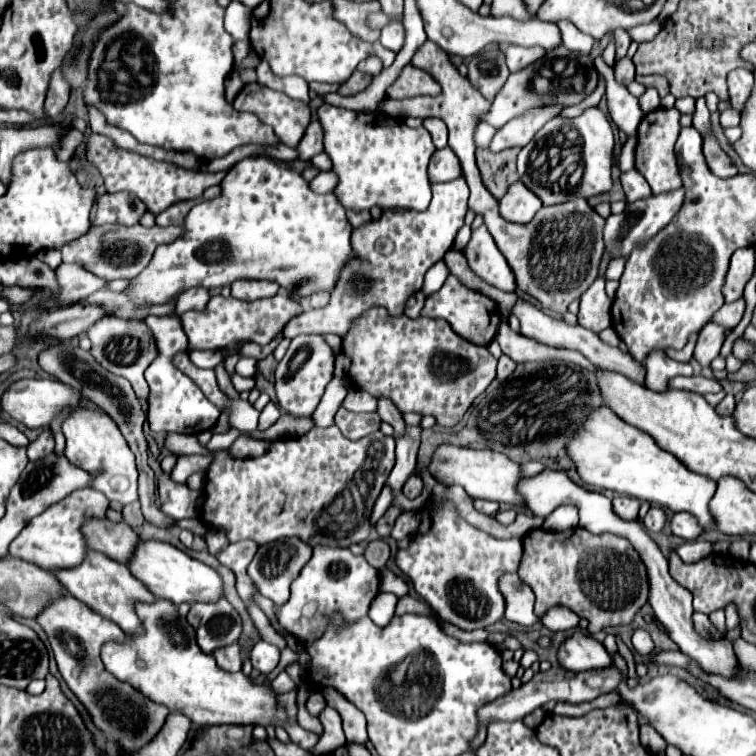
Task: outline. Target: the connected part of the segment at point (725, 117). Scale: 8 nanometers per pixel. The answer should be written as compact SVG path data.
M727 109L727 111L721 113L721 125L723 125L725 129L727 129L727 127L737 127L739 121L741 121L741 115L739 115L739 111L735 111L735 109Z

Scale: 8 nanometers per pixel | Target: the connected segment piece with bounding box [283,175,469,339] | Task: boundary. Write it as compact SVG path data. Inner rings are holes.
M463 175L449 183L437 183L431 189L433 199L427 211L419 213L407 209L389 209L383 211L379 221L353 229L351 241L361 261L345 267L345 273L341 273L327 307L307 309L301 313L301 317L289 321L289 325L283 329L283 337L293 339L301 333L333 333L345 337L345 333L349 333L353 327L353 321L363 317L363 313L373 307L385 307L393 317L403 315L407 299L421 291L427 269L441 261L451 249L467 213L469 187Z

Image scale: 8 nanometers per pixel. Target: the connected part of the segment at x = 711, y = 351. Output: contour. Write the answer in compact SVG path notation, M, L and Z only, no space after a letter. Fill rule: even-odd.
M719 323L705 325L705 329L699 333L693 357L701 365L709 365L719 355L721 345L725 343L725 335L727 335L727 329L723 325L719 325Z

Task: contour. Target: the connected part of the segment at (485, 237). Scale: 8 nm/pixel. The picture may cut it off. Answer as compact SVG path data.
M481 225L477 231L473 231L473 237L471 237L469 245L463 249L463 253L469 261L469 267L489 285L493 285L501 291L517 289L515 275L513 275L509 263L505 261L505 257L501 255L501 251L497 249L493 237L489 237L489 231L485 229L485 225Z

